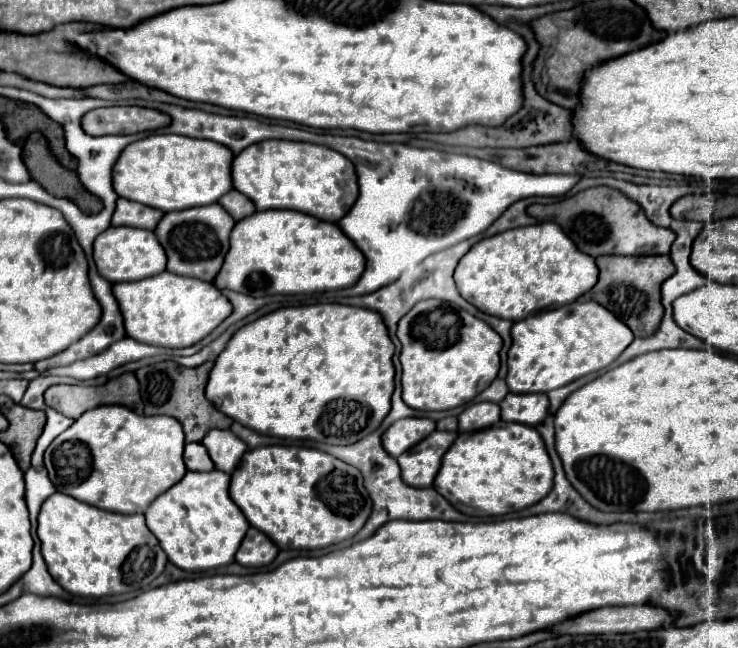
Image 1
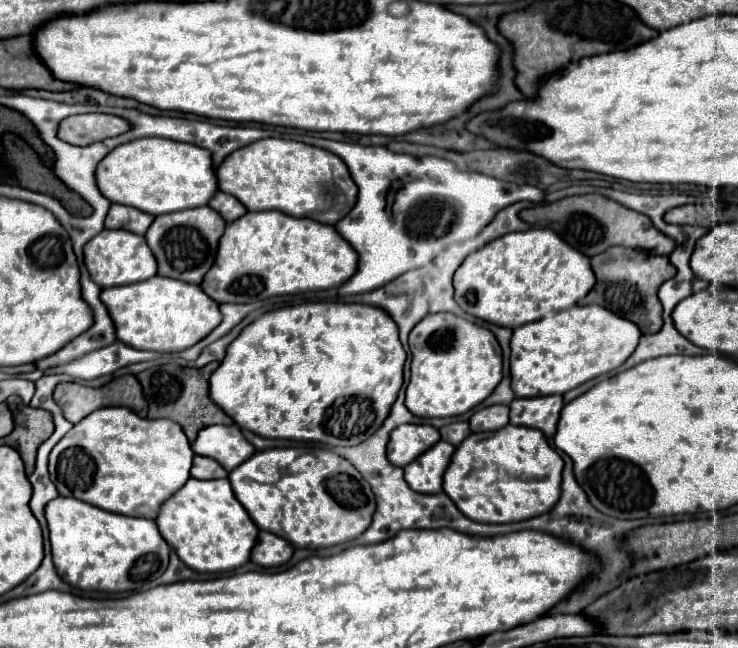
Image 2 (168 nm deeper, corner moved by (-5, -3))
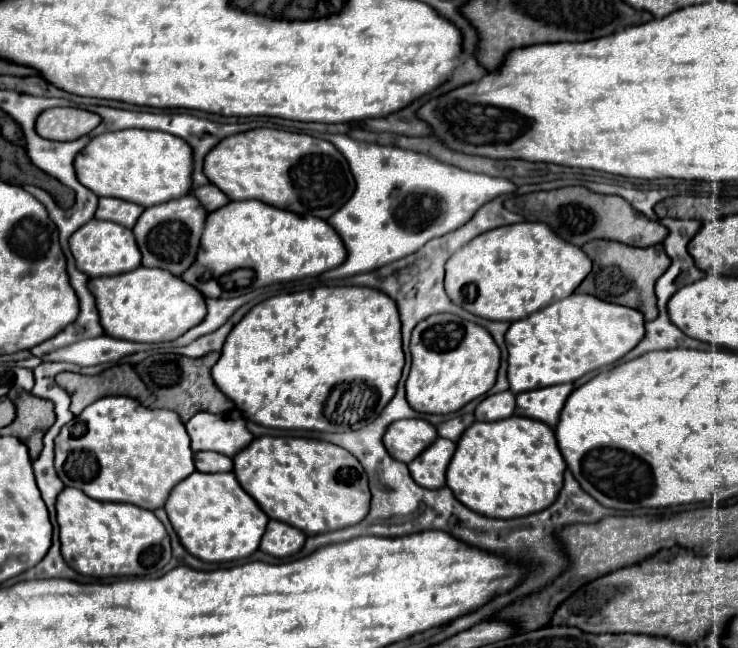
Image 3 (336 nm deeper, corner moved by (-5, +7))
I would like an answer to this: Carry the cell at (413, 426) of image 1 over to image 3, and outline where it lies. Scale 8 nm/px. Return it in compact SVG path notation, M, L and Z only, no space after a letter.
M397 420L387 428L383 444L391 458L407 464L415 460L429 444L433 444L435 438L435 426L425 420Z

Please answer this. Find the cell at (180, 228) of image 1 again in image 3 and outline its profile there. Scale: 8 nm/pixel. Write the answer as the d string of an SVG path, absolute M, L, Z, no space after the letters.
M193 194L145 208L133 226L133 234L141 250L141 266L163 268L175 276L185 272L185 268L189 268L197 256L199 238L205 228L205 216L207 212L201 208L201 204L197 204L197 198Z

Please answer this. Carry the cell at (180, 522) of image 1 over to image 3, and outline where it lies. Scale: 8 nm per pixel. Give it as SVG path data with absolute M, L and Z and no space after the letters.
M193 472L173 488L165 510L187 552L205 562L233 562L251 556L259 548L269 522L259 504L241 488L241 484L237 484L233 472Z

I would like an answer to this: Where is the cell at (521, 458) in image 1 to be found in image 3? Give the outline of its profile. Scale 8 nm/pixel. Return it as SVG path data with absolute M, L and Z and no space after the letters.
M511 416L497 422L475 422L463 432L461 440L457 442L457 452L447 468L447 486L461 504L477 514L489 518L519 518L541 512L555 502L563 486L565 468L567 464L557 448L555 432L547 424L523 416Z

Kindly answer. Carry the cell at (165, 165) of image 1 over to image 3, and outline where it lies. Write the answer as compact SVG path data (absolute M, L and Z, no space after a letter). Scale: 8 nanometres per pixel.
M119 130L95 136L77 156L77 180L97 196L121 198L143 208L189 194L193 154L183 140L157 130Z

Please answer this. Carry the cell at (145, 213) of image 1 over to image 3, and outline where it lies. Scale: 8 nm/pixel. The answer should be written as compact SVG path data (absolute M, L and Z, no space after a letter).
M99 198L99 206L95 212L97 220L109 220L115 224L121 224L125 228L133 228L137 222L137 216L141 216L143 206L137 206L133 202L125 202L119 198Z

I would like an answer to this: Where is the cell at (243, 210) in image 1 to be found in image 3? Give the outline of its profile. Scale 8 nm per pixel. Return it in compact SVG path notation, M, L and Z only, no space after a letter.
M205 184L201 188L197 188L197 192L193 192L197 196L197 200L201 202L201 206L211 212L211 210L217 210L221 208L225 202L229 202L229 198L213 184Z

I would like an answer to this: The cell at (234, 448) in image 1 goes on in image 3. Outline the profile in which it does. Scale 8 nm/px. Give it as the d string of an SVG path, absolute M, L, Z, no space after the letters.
M239 410L225 414L197 412L187 422L187 432L191 436L191 450L213 450L233 458L241 448L249 446L253 434L247 430L245 418Z

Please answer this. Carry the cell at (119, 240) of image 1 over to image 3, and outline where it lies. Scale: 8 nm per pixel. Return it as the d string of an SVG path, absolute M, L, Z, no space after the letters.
M89 220L79 230L75 230L69 238L69 250L75 258L75 266L85 272L89 278L97 276L113 276L123 274L129 270L139 268L141 264L141 252L137 252L137 244L133 240L133 232L129 228L121 228L113 222L103 220Z

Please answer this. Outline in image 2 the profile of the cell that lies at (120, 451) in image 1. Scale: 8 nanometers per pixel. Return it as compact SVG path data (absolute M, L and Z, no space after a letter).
M99 408L57 442L49 454L49 474L61 496L73 496L107 512L153 520L159 506L189 480L191 460L191 444L177 422L139 418L129 408Z

